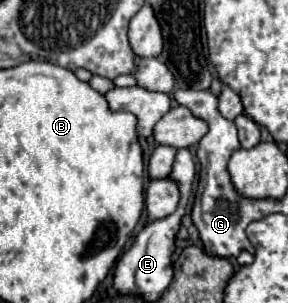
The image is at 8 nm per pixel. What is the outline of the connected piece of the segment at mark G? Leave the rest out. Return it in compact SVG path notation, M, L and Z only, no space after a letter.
M178 90L174 92L174 98L178 104L190 108L196 118L208 122L208 134L198 142L196 148L196 159L200 163L198 175L202 186L191 211L191 219L199 232L204 252L208 256L220 258L236 258L242 250L252 252L252 244L248 242L244 230L252 220L258 220L258 200L248 200L240 196L234 190L226 168L232 152L240 148L234 122L222 118L222 114L218 112L218 98L208 90Z

